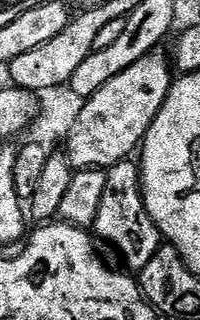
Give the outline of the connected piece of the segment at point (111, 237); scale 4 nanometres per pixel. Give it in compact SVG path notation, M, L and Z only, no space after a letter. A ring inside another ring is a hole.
M133 160L121 161L106 170L104 199L100 199L100 211L94 220L92 233L103 246L111 245L115 255L127 265L123 266L130 271L140 271L158 249L160 234L142 202L140 169Z

